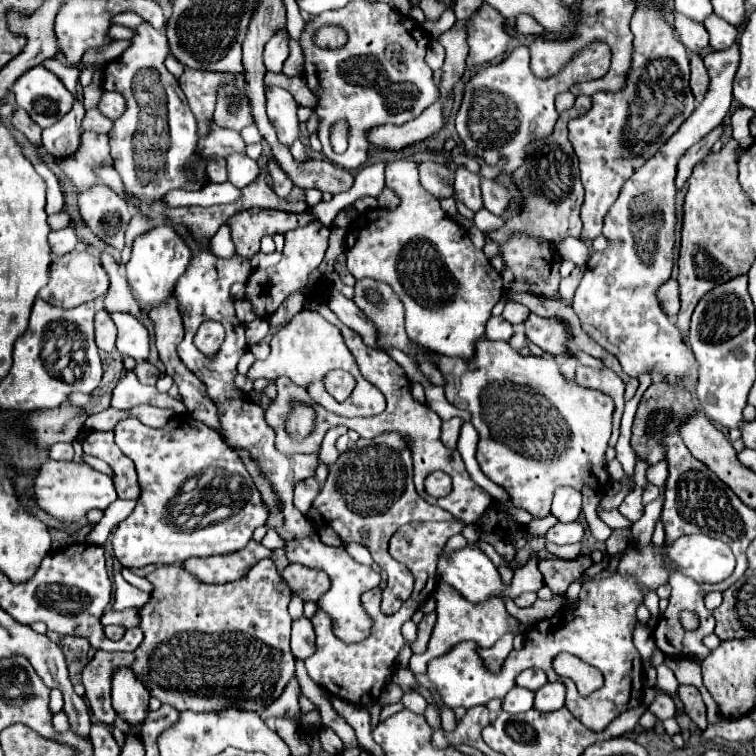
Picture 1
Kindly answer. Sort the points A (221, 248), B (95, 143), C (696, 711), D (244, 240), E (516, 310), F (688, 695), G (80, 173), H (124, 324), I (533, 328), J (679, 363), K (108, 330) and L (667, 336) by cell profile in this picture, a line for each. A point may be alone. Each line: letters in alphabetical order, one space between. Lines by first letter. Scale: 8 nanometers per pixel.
A
B G
C F
D
E
H
I
J L
K

